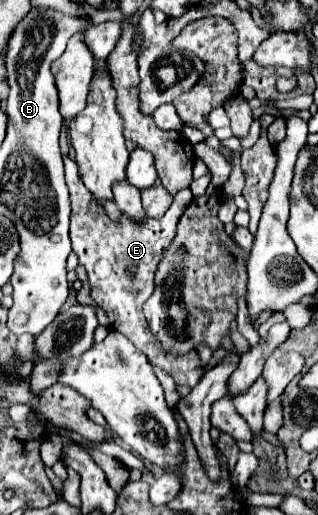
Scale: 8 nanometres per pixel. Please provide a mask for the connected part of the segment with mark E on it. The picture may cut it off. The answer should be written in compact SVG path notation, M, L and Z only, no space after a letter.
M66 156L64 166L66 166L66 184L70 188L70 200L72 200L72 214L70 214L72 250L78 254L80 264L84 264L88 272L90 296L100 308L104 308L112 328L122 332L138 350L142 350L154 366L170 374L176 380L176 384L186 384L194 388L202 378L202 366L196 352L180 358L166 356L156 336L152 336L152 332L148 330L146 318L142 314L142 306L154 290L156 264L162 256L162 250L174 238L176 222L180 214L192 202L192 190L184 188L178 194L174 194L174 202L162 218L146 216L144 220L130 220L126 218L126 214L122 214L120 220L114 222L102 206L96 206L96 202L92 202L90 190L80 182L80 174L76 170L74 158Z

